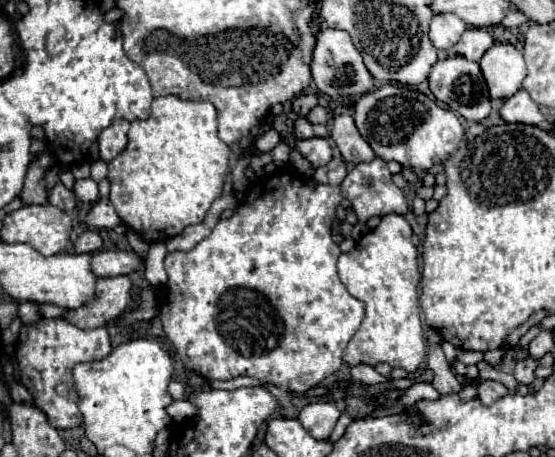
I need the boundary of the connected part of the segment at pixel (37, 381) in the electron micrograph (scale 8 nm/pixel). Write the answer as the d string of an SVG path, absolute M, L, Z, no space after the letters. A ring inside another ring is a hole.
M40 319L36 325L22 327L16 359L20 367L20 381L34 397L34 403L46 413L50 425L54 429L70 429L82 425L82 413L78 409L78 395L72 381L72 369L76 363L82 361L98 361L112 351L106 327L98 329L78 329L70 325L66 319ZM66 383L68 395L58 397L56 385Z

